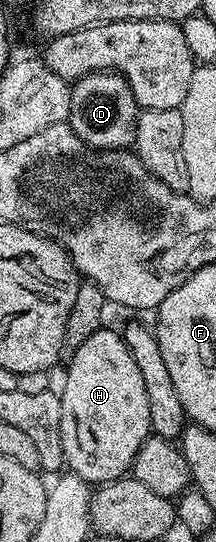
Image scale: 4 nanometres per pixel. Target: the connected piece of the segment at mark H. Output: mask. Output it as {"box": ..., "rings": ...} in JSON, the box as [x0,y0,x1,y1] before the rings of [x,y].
{"box":[59,327,152,483],"rings":[[[104,327],[97,330],[81,347],[77,347],[70,354],[71,362],[67,365],[67,378],[63,381],[63,389],[59,393],[59,402],[61,403],[61,447],[63,448],[63,460],[66,468],[70,472],[76,473],[81,479],[89,483],[106,483],[116,481],[117,478],[124,476],[130,470],[135,461],[137,451],[145,443],[145,439],[152,436],[151,424],[149,423],[149,395],[145,391],[145,379],[141,379],[141,370],[137,367],[137,362],[133,359],[131,348],[123,342],[122,332],[115,333],[110,327]]]}

